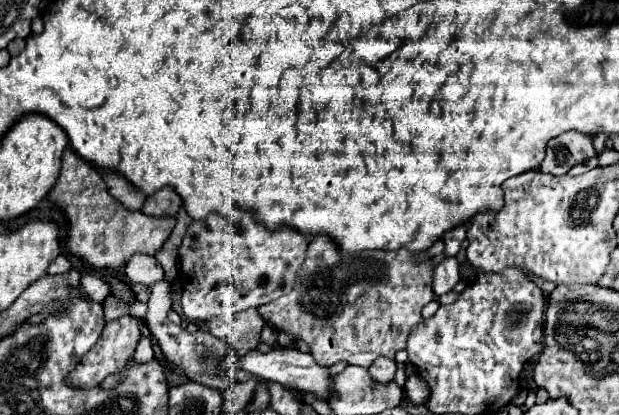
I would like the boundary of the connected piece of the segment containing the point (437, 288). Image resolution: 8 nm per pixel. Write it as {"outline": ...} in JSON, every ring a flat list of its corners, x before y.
{"outline":[[446,257,436,269,434,269,434,293,440,297,448,291,454,289,454,285,460,281,458,275,458,259,456,257]]}

